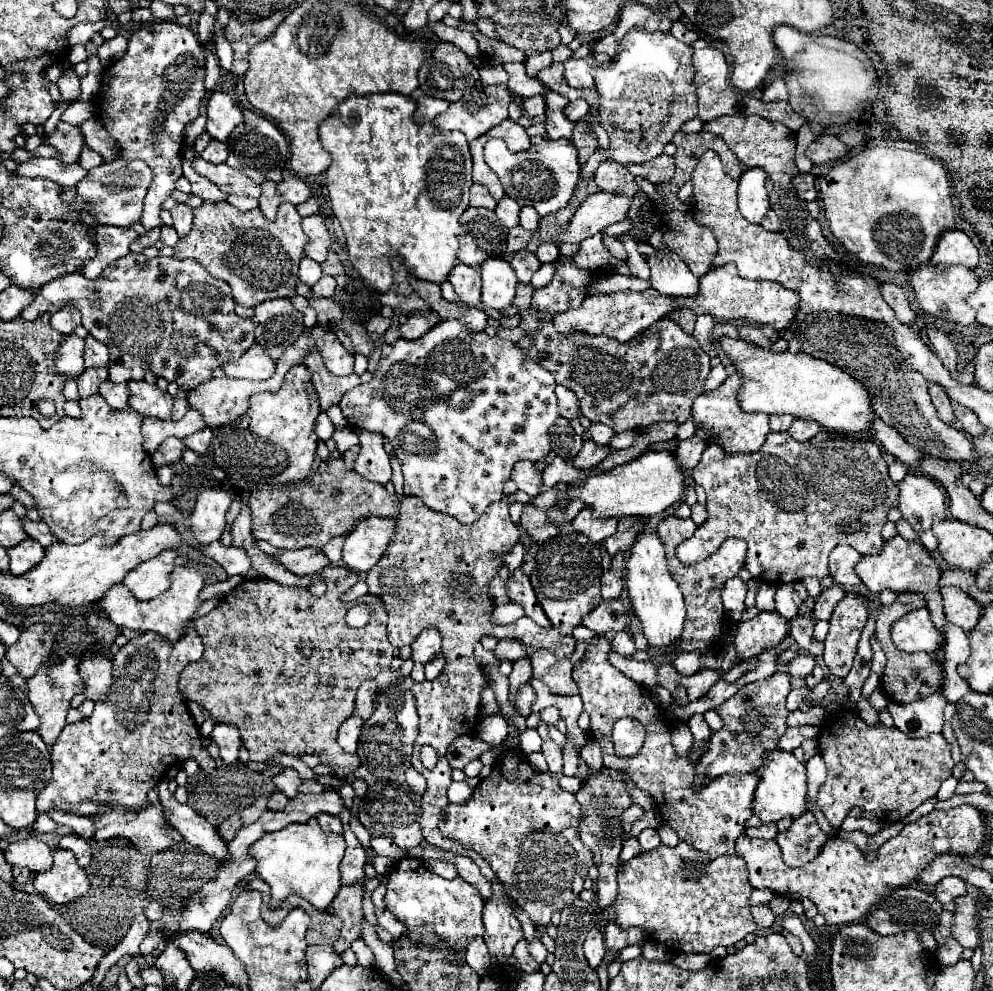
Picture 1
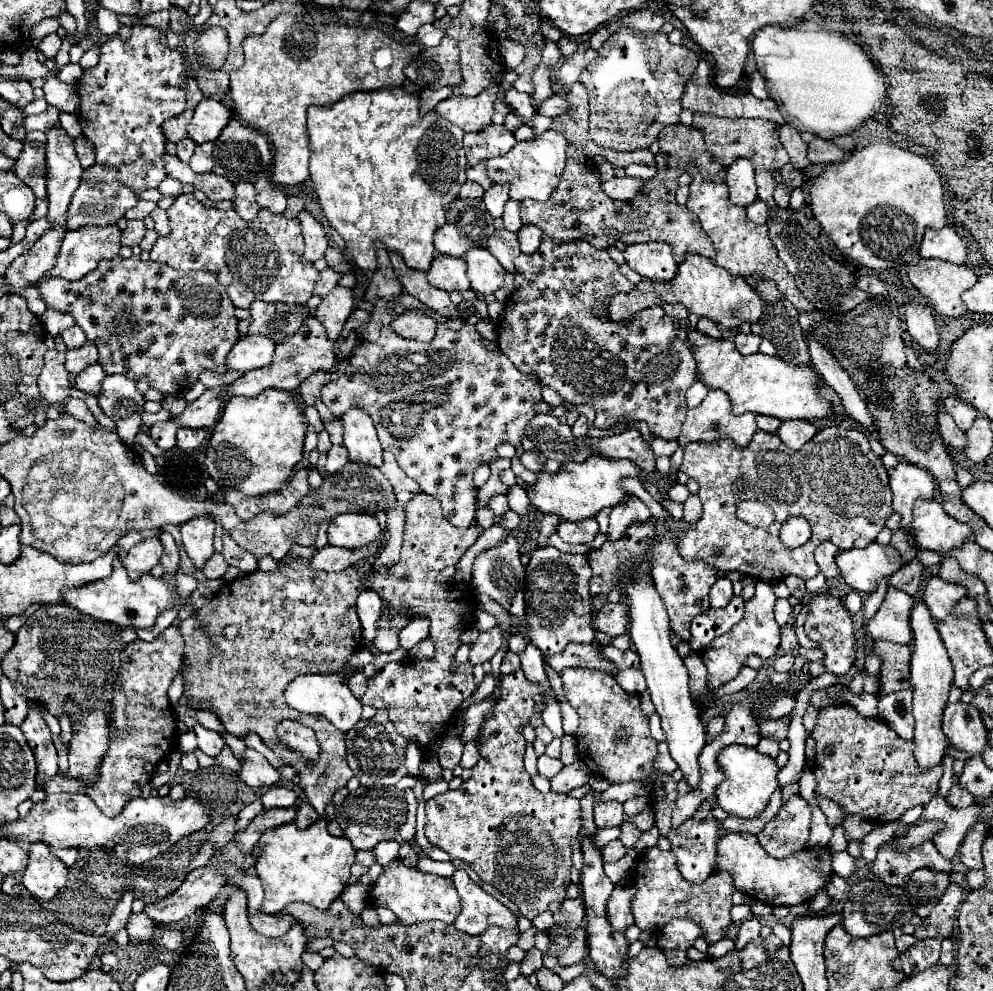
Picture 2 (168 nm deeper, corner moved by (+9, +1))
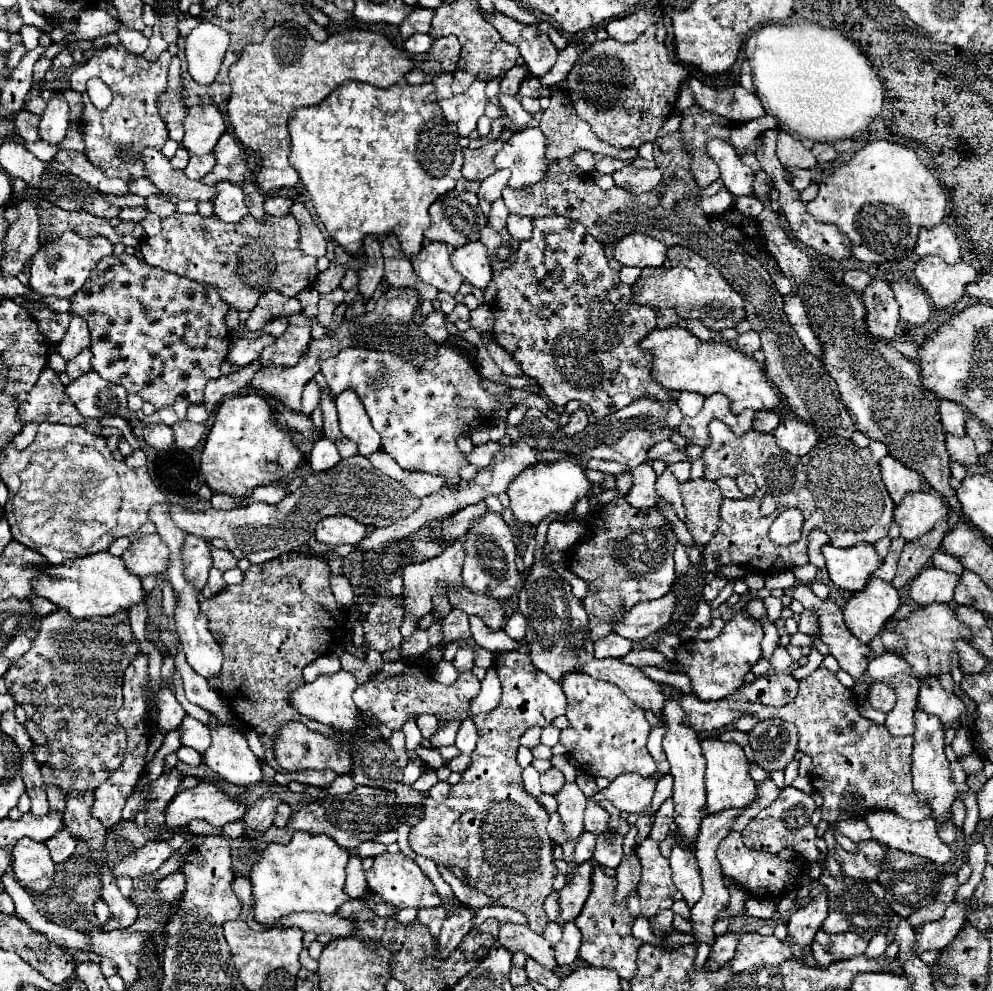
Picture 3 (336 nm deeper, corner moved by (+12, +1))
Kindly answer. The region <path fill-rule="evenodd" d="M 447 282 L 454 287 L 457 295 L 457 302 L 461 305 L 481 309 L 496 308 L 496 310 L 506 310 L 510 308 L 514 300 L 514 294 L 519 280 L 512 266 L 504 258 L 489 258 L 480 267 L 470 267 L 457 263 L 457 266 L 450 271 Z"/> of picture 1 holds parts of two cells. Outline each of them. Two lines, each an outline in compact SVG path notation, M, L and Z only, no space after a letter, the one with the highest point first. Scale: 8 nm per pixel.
M489 258L479 267L483 286L481 309L506 310L514 300L519 280L512 266L504 258Z
M458 262L450 271L447 282L454 287L457 302L470 308L480 307L483 282L479 267L470 267Z

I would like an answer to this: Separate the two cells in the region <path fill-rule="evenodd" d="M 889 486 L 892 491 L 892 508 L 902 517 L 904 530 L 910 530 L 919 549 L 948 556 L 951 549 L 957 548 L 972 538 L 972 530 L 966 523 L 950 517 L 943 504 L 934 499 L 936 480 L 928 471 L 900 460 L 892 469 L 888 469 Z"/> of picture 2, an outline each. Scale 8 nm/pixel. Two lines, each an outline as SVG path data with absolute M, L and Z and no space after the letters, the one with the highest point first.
M902 460L888 469L888 478L892 491L892 508L902 517L904 530L910 530L914 504L917 500L934 499L936 480L925 469Z
M937 499L917 500L913 506L910 532L919 549L936 552L942 556L948 556L951 549L973 539L971 527L950 517Z

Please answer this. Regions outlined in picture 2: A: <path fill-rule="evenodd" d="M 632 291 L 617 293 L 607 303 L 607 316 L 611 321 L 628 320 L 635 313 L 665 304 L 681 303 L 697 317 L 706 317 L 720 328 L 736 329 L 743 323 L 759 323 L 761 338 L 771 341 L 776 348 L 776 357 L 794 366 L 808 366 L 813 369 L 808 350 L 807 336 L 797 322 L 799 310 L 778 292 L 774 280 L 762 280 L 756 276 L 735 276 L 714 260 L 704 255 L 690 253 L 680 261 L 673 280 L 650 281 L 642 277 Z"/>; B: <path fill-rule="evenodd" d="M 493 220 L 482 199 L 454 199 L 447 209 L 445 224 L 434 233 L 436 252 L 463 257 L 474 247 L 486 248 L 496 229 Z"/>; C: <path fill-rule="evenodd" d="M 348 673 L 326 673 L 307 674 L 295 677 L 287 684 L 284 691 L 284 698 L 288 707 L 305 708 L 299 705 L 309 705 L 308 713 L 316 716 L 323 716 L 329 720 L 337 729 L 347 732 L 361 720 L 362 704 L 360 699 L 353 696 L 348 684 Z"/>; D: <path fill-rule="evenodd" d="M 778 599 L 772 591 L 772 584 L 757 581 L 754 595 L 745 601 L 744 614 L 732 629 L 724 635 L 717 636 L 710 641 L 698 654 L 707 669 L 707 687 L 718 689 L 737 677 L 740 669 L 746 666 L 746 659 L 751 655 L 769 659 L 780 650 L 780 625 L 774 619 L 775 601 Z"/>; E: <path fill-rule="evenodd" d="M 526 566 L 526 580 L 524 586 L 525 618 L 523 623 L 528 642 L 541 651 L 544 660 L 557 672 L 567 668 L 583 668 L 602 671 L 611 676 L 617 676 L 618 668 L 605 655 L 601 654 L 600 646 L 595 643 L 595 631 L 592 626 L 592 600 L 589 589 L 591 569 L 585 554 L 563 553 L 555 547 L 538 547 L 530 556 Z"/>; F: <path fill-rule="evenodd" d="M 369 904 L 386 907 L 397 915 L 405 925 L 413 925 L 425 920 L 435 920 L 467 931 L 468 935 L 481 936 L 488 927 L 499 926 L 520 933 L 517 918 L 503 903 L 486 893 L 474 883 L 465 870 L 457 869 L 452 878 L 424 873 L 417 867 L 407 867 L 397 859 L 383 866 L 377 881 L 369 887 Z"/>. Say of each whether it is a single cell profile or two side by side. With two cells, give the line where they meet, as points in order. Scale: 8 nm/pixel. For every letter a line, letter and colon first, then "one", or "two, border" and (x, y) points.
A: two, border (744, 276), (744, 280), (760, 297), (763, 304), (762, 313), (758, 321)
B: one
C: one
D: one
E: two, border (594, 643), (571, 641), (561, 651), (544, 658)
F: two, border (452, 878), (452, 884), (460, 899), (460, 910), (452, 924)

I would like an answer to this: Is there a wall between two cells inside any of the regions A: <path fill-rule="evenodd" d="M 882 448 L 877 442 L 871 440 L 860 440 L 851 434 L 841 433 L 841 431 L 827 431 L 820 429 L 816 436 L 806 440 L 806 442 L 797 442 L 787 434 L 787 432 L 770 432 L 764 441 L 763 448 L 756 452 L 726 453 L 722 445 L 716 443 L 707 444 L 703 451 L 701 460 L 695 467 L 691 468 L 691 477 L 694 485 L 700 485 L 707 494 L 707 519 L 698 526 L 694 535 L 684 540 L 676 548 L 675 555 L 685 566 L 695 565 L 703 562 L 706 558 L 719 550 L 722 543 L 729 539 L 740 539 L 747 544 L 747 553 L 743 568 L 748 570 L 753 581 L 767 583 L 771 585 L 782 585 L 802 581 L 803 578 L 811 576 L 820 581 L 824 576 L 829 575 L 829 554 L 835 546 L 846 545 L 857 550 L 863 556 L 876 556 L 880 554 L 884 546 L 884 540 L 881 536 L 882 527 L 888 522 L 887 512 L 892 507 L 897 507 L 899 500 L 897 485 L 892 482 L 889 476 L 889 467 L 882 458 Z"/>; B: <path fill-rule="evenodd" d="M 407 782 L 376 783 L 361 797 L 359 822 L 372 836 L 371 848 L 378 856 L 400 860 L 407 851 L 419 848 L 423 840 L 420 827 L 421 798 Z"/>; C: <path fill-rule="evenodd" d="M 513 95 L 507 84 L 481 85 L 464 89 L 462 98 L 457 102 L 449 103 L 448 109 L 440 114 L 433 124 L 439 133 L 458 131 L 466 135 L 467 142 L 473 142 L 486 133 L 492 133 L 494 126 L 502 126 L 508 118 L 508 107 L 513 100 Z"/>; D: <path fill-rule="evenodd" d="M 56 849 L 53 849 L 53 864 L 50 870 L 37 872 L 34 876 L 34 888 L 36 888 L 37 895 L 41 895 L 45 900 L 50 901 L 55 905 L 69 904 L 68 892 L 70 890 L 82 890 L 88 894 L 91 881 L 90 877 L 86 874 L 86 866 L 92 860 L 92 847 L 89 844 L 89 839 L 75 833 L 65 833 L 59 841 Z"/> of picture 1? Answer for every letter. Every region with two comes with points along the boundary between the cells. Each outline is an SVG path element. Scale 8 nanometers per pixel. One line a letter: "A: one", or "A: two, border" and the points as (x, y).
A: one
B: two, border (372, 837), (379, 834), (386, 835), (406, 851)
C: one
D: two, border (57, 848), (68, 849), (77, 862), (85, 868)

